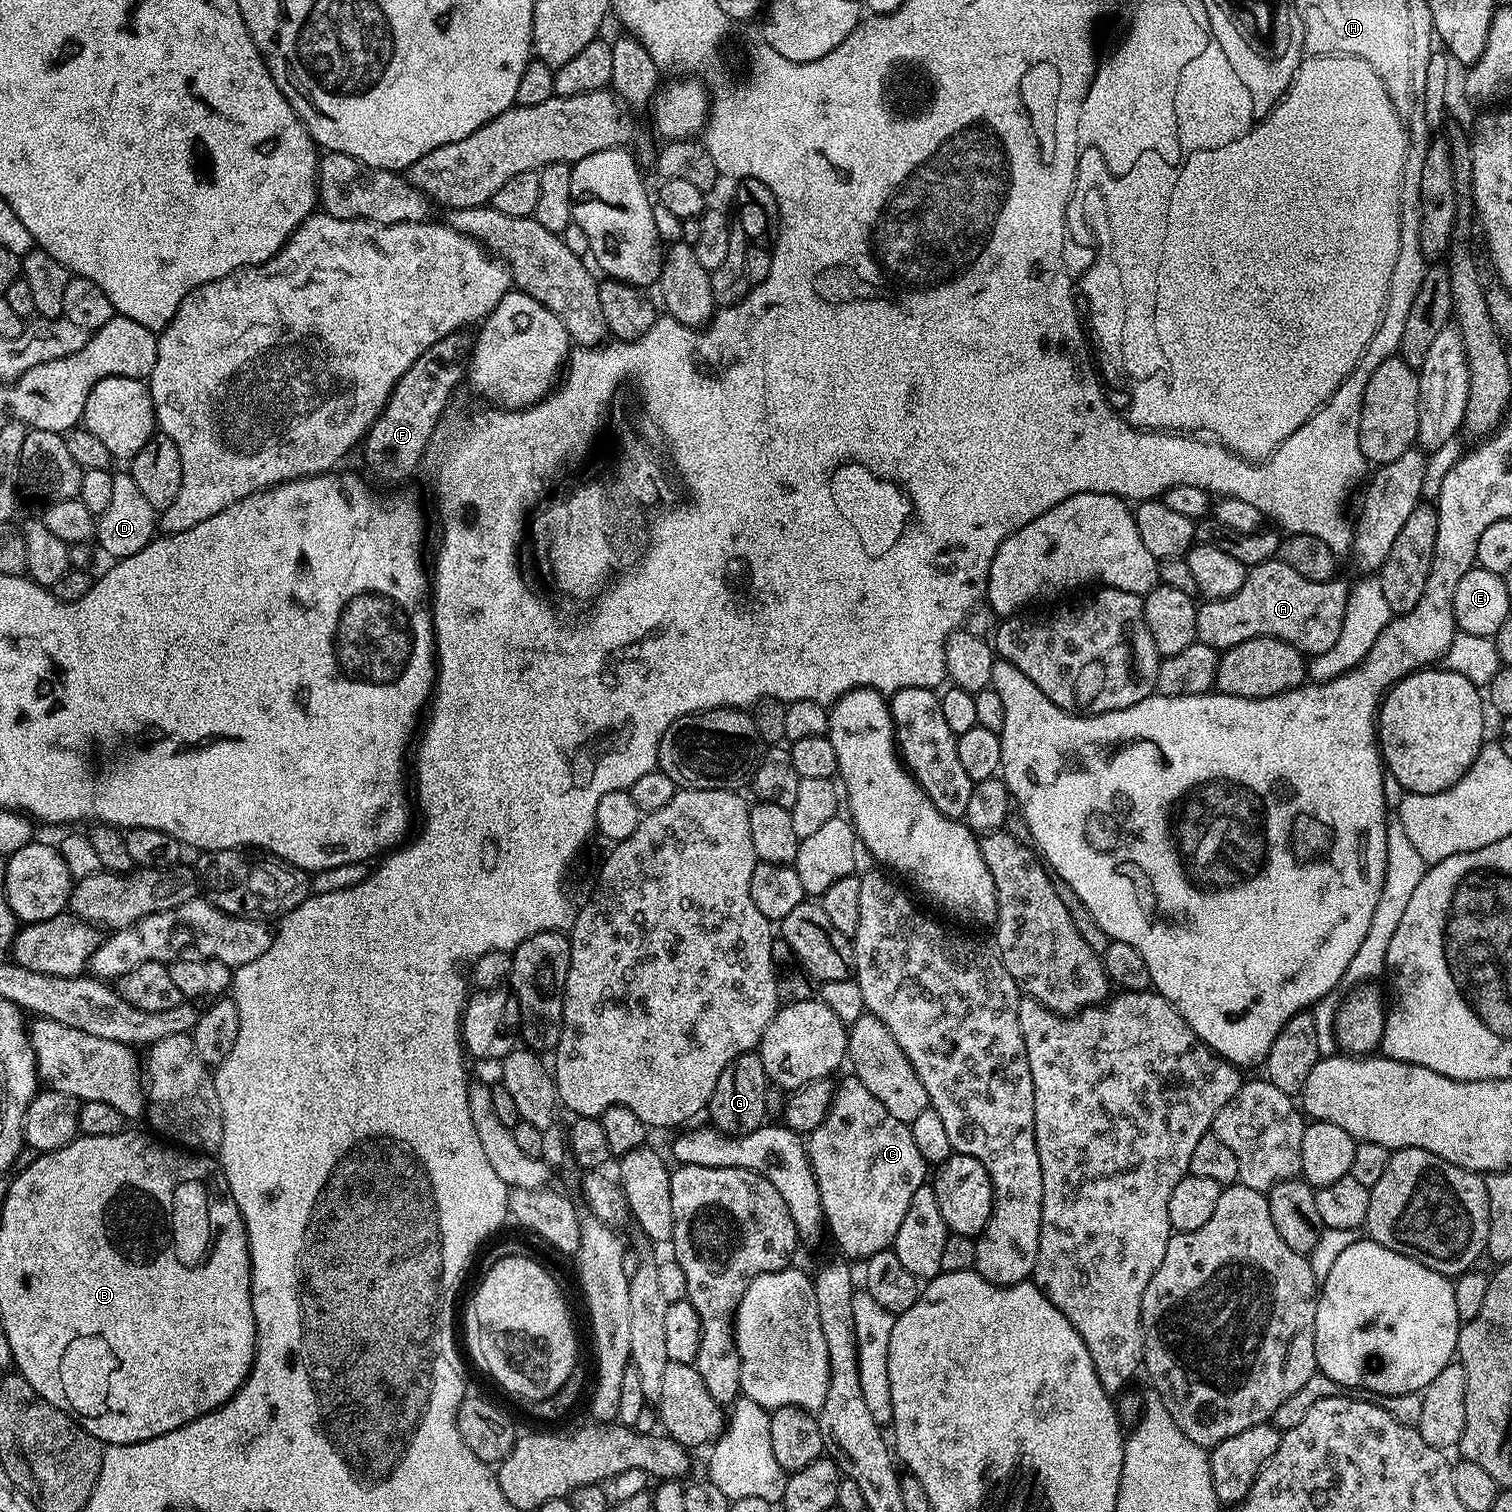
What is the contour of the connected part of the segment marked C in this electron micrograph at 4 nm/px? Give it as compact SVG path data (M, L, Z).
M845 1076L841 1084L835 1085L830 1110L824 1121L807 1137L806 1147L818 1182L827 1231L849 1261L864 1262L874 1254L891 1249L898 1226L902 1226L902 1218L906 1218L910 1198L914 1198L914 1190L929 1179L930 1166L914 1143L911 1127L894 1118L894 1114L890 1114L890 1110L886 1110L886 1106L882 1106L866 1086L862 1086L858 1077Z

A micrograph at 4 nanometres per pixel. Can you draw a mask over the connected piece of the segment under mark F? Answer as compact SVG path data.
M461 330L450 334L442 338L442 342L434 342L434 346L430 346L430 350L426 350L426 354L422 354L422 358L418 358L418 362L414 362L406 374L402 374L380 417L374 421L362 441L364 464L369 472L367 475L373 481L376 479L380 484L392 484L395 480L406 479L415 468L417 471L421 467L428 443L445 415L444 407L460 380L462 384L465 379L473 343L471 331Z

